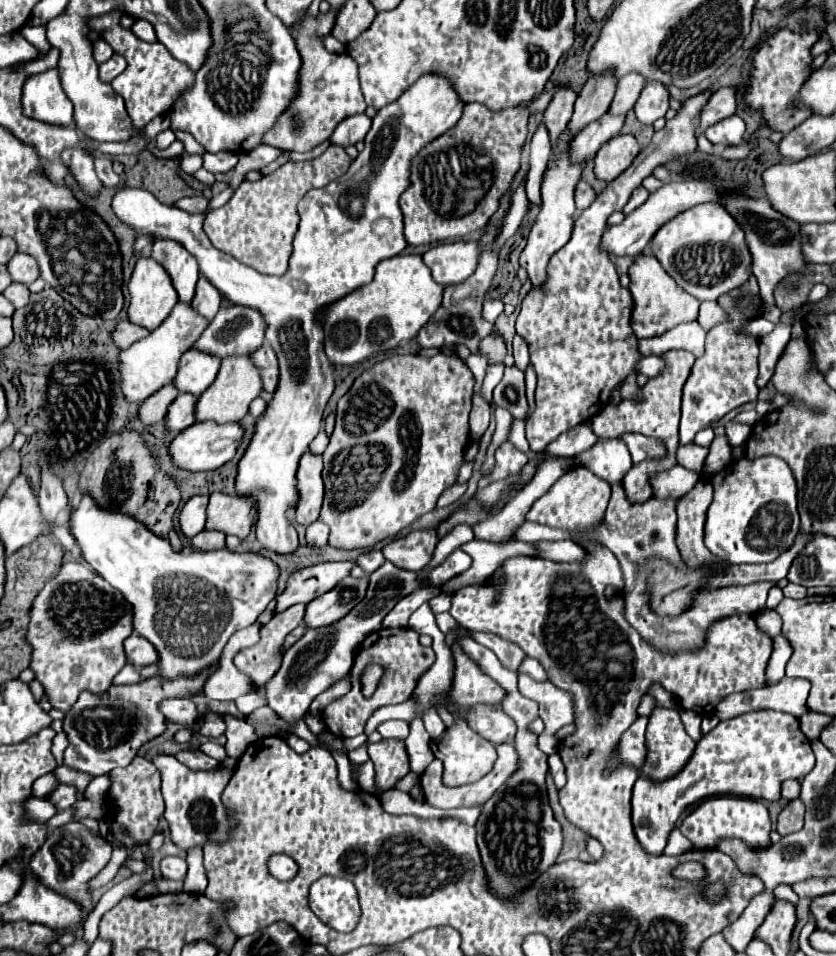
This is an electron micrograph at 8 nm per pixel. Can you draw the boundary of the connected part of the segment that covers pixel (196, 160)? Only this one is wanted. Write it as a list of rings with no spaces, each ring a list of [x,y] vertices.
[[[181,154],[181,164],[179,168],[185,172],[185,174],[195,174],[199,168],[203,166],[203,156],[199,154]]]

